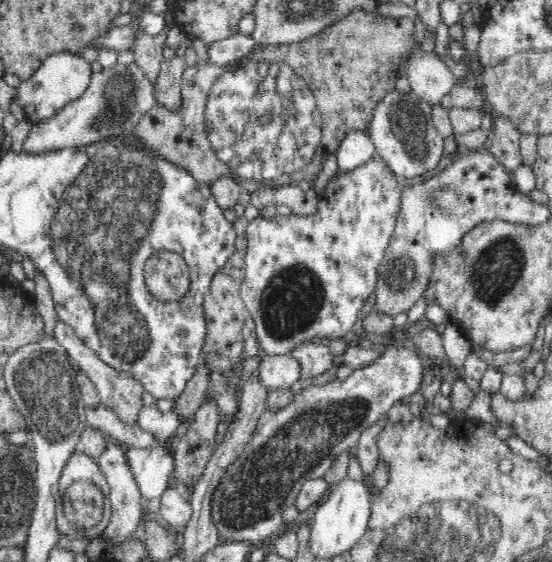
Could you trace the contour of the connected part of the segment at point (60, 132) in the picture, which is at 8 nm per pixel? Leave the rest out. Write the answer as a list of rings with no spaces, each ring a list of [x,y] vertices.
[[[134,62],[123,70],[110,72],[102,68],[99,72],[92,72],[90,84],[79,99],[67,103],[50,118],[32,123],[22,151],[32,155],[65,147],[82,148],[96,140],[107,139],[109,135],[123,135],[134,131],[143,115],[156,103],[151,83]]]

